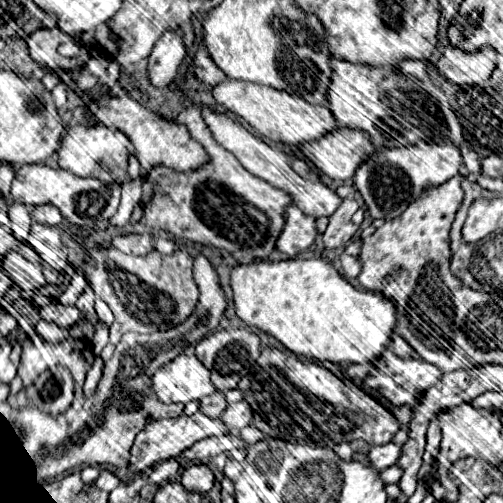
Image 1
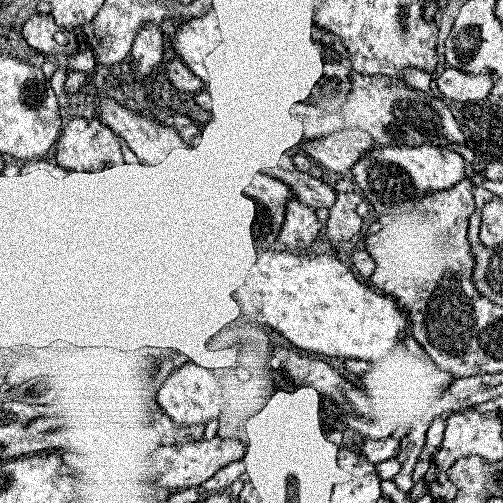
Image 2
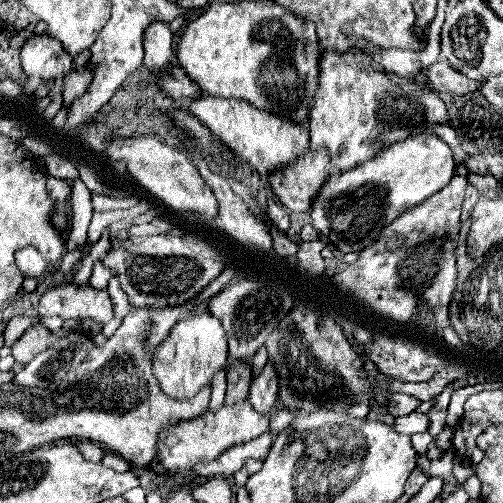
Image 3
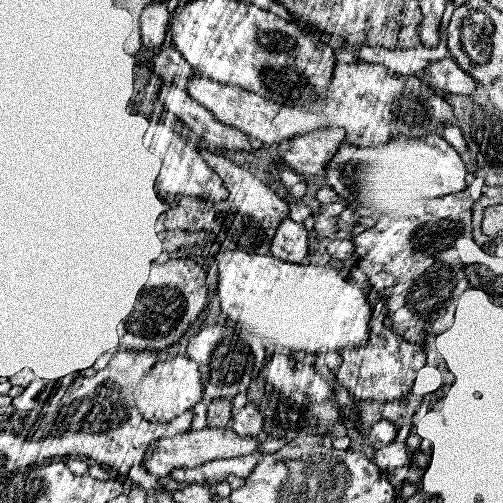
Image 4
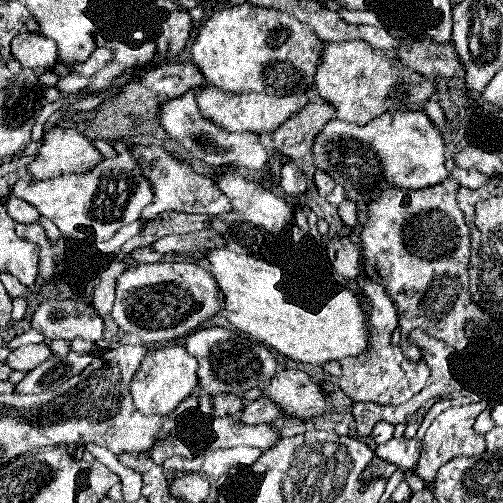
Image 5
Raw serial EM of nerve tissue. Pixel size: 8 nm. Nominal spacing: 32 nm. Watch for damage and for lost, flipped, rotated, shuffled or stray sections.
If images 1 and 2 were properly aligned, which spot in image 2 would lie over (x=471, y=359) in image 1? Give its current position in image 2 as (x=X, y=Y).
(x=487, y=367)

